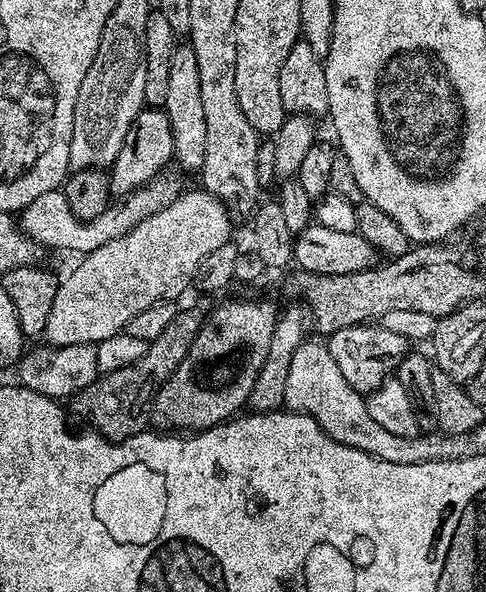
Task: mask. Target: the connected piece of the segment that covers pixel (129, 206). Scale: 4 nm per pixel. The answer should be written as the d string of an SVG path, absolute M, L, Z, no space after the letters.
M165 170L158 173L146 186L109 204L107 210L98 214L98 218L79 220L74 210L70 210L70 202L64 197L63 191L57 190L42 194L42 198L34 198L34 202L30 202L30 206L19 213L18 223L27 236L43 249L57 248L60 252L87 254L98 250L98 246L106 246L106 242L114 242L114 238L122 238L122 234L134 230L134 226L138 226L143 220L170 206L178 199L181 191L179 178L172 170Z

